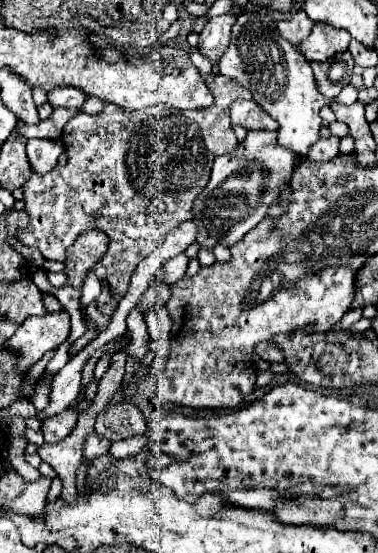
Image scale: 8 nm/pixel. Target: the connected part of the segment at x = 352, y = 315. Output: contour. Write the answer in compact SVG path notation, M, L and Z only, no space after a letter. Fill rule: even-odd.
M362 308L349 309L340 321L341 329L347 329L362 318Z

